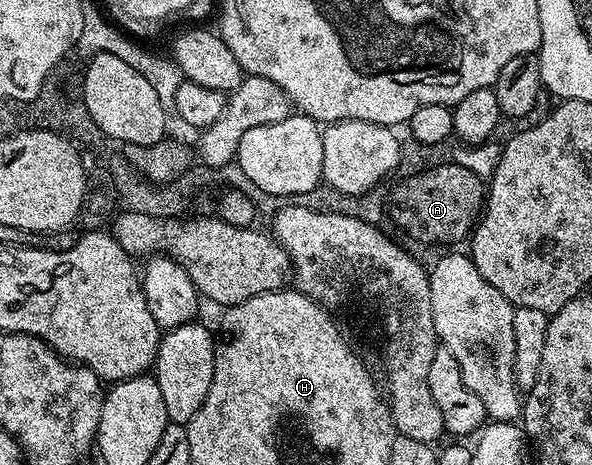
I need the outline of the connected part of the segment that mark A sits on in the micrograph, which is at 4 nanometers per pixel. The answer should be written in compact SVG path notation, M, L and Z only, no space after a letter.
M444 164L435 166L431 170L423 170L423 174L406 176L398 179L393 192L388 193L387 203L394 208L394 213L405 227L409 228L410 235L420 236L427 240L453 240L456 244L463 241L468 235L469 226L476 225L483 215L487 199L487 184L482 177L458 164Z

